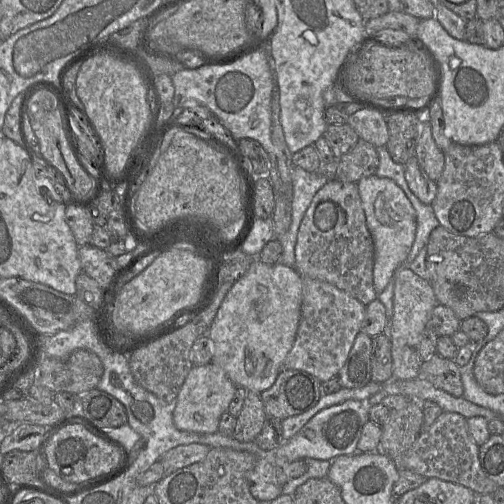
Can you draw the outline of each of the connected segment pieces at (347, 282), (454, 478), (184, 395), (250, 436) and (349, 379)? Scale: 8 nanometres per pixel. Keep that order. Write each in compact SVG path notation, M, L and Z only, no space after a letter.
M328 181L314 195L301 221L295 246L295 269L303 277L321 280L336 286L359 300L364 306L377 298L373 284L374 243L366 225L357 183Z
M443 412L429 427L423 427L417 440L404 453L392 458L397 470L407 469L427 479L437 478L467 487L477 495L493 494L499 486L482 470L479 460L479 446L469 433L467 419L455 412Z
M210 362L203 366L193 366L187 375L173 410L173 422L177 429L200 434L215 433L219 429L220 417L228 411L237 386L228 378L225 371Z
M247 392L243 407L236 417L233 437L240 442L255 441L261 432L267 415L259 393Z
M360 330L339 372L340 384L343 388L361 388L371 381L371 353L372 338Z

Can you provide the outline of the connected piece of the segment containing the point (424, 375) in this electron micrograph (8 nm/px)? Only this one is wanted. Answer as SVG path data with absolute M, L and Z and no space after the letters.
M437 353L423 361L418 378L428 381L435 388L454 397L462 397L463 395L460 367L454 360L445 359Z

